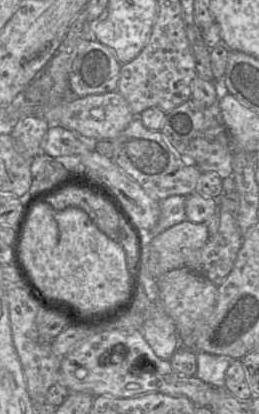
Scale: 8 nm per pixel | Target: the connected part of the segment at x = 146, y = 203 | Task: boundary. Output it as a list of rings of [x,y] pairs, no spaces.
[[[91,150],[80,157],[80,163],[86,173],[105,184],[115,194],[143,232],[149,232],[155,227],[160,216],[159,200],[148,195],[110,157]]]

